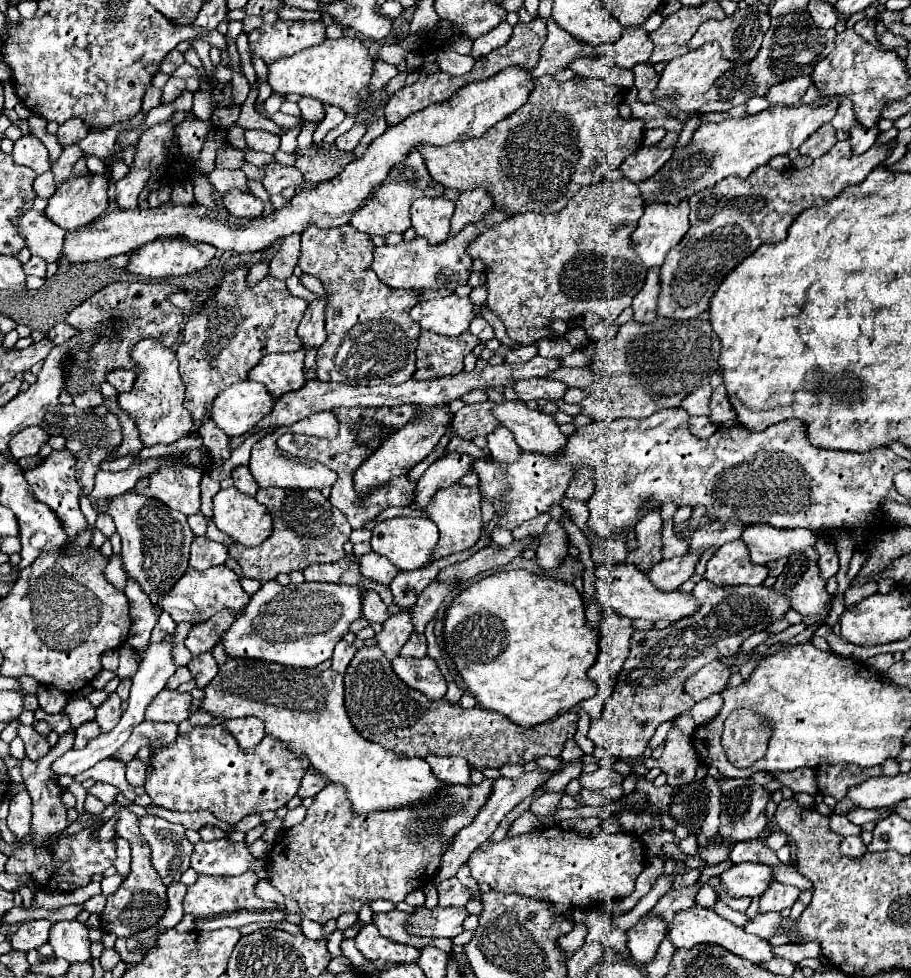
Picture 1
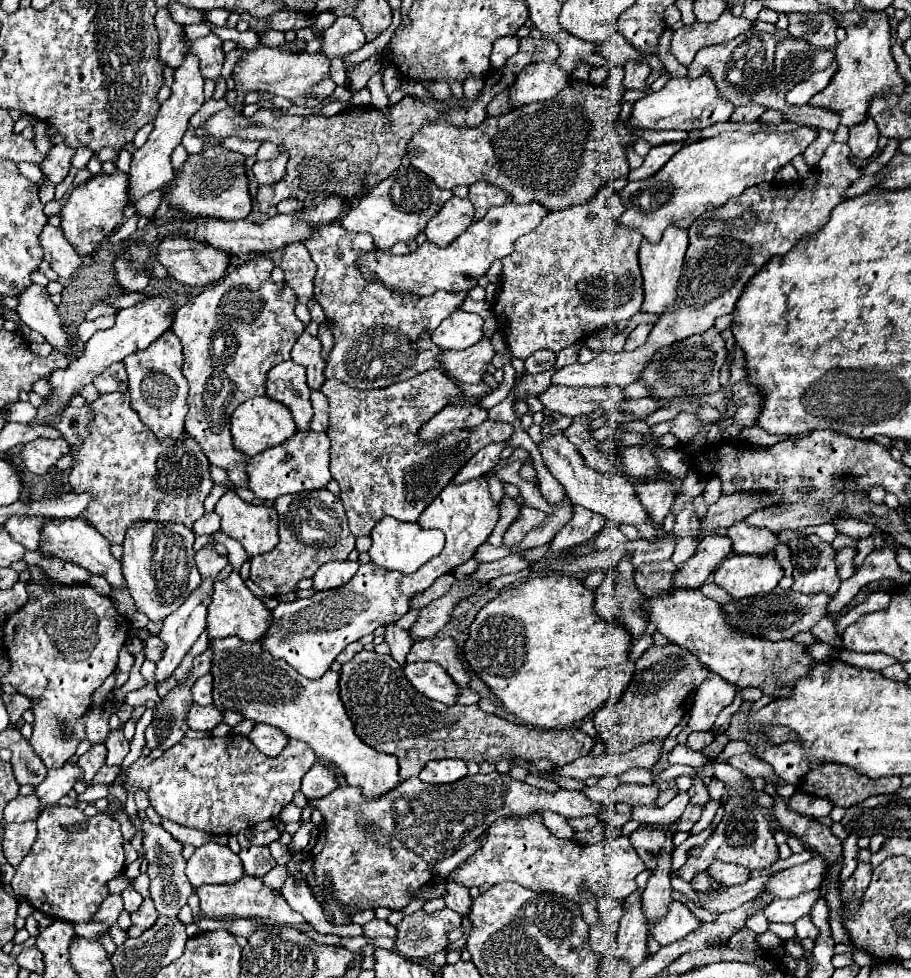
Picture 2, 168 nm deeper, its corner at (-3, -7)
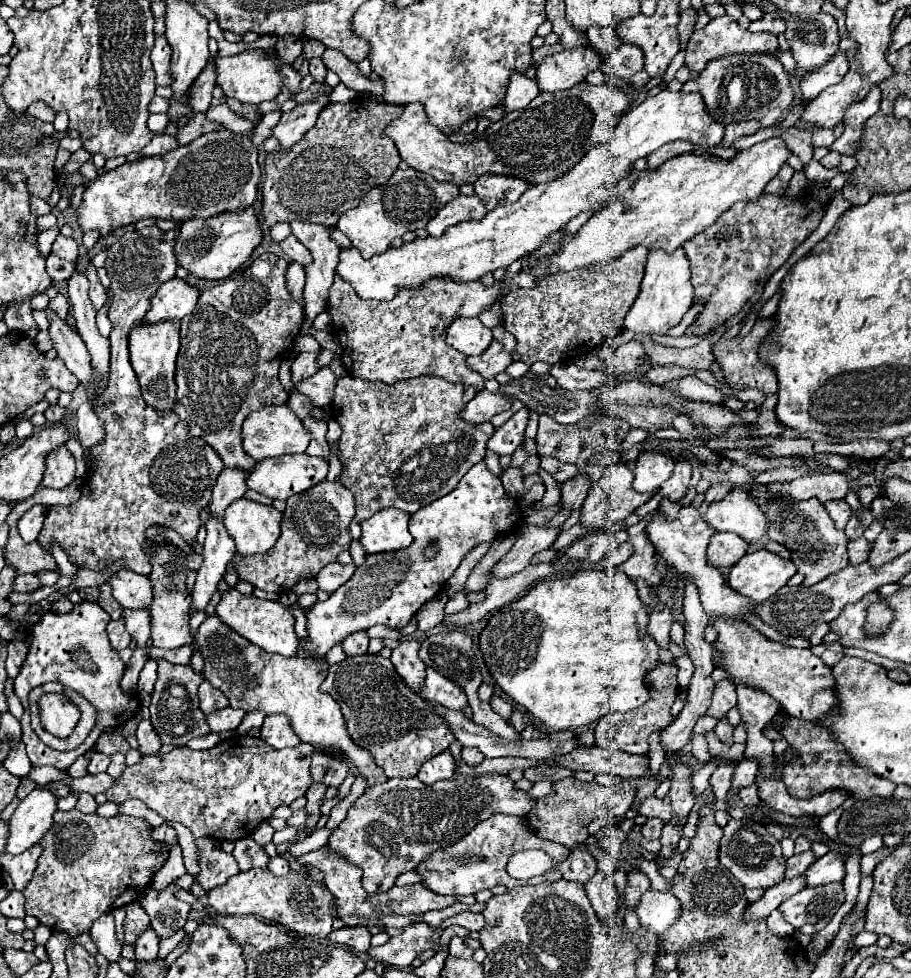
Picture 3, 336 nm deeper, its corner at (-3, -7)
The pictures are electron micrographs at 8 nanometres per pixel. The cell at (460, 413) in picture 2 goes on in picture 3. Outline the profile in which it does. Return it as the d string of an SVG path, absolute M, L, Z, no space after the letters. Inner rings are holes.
M487 389L477 393L459 413L459 419L467 421L467 423L485 423L491 421L493 415L507 411L511 407L511 403L507 399L503 399L501 393L489 393ZM505 401L505 405L503 405Z

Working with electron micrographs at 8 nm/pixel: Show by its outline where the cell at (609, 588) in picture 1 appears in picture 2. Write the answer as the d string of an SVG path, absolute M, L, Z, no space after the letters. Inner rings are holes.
M677 589L669 595L645 599L645 603L649 609L649 619L657 625L659 633L663 633L671 643L693 651L693 655L697 655L703 665L707 665L713 673L721 675L739 689L759 687L763 695L785 699L791 695L797 679L809 677L813 665L817 663L807 653L805 645L793 639L773 643L769 639L741 635L741 631L729 627L723 607L705 597L699 589Z

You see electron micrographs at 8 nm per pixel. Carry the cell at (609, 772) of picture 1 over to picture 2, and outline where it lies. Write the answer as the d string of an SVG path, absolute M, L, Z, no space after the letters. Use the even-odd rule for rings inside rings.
M655 783L651 785L619 785L615 789L617 801L625 801L631 807L645 805L645 807L655 807L655 799L659 795L659 787Z

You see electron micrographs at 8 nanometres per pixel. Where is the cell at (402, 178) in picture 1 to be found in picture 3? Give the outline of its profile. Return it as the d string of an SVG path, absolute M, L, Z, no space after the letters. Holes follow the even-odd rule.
M397 169L387 183L369 191L355 209L341 215L337 229L351 239L353 247L359 249L365 259L369 259L377 253L385 253L395 237L425 227L429 219L457 195L459 187L453 183L439 183L431 175L415 169Z

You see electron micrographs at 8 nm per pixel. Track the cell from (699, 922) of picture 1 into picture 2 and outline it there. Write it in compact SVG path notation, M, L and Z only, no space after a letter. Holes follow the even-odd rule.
M673 901L673 903L669 903L667 915L657 919L657 923L651 927L651 935L661 945L671 945L673 941L679 941L685 935L689 935L699 925L701 925L701 921L683 903Z

